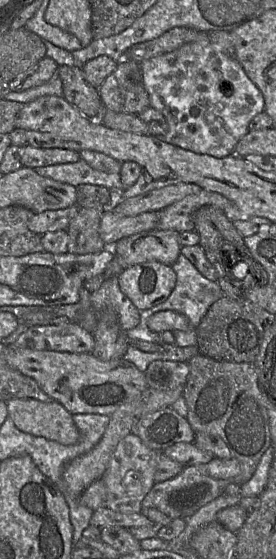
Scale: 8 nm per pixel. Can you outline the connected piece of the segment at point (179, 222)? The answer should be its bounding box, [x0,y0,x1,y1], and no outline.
[157,189,231,233]

